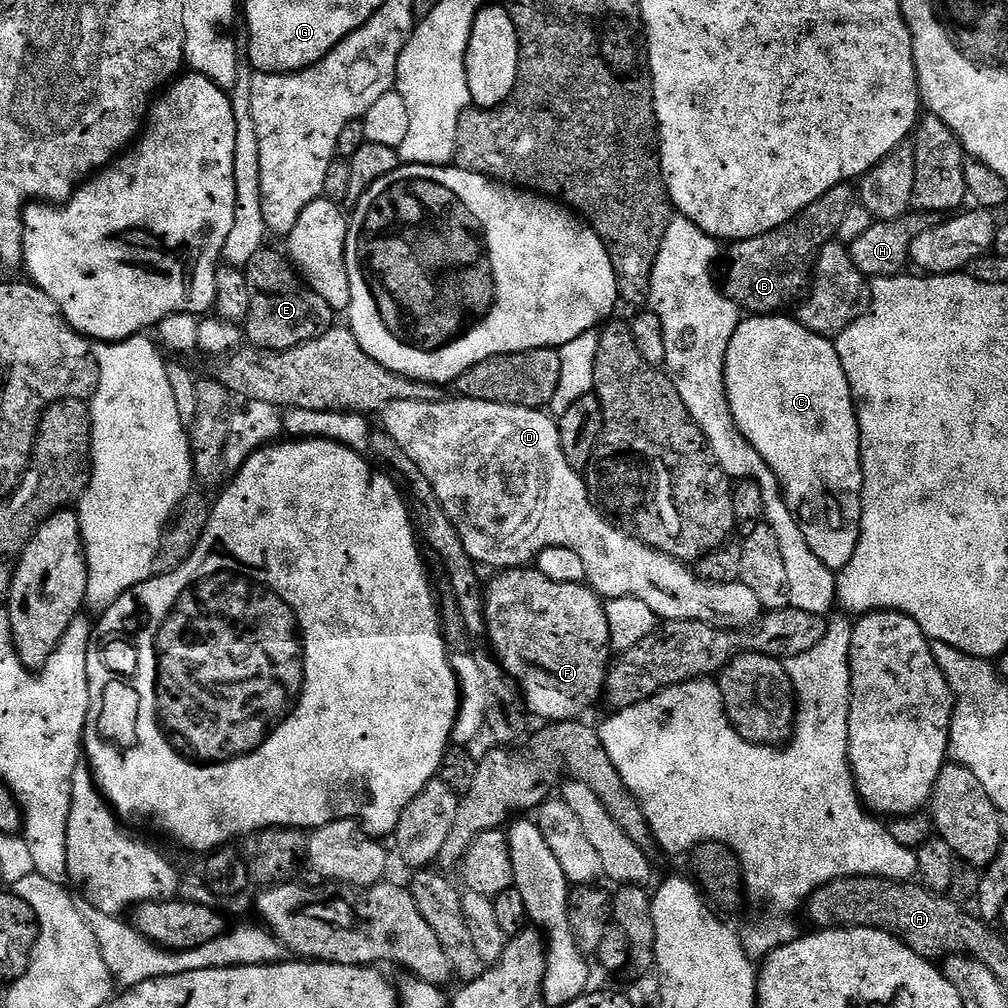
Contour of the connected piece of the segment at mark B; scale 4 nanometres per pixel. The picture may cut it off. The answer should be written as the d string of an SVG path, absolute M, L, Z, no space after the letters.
M839 184L834 186L834 190L822 194L822 198L806 206L806 210L790 218L790 222L766 234L729 243L724 284L722 280L724 295L731 298L745 313L757 316L780 314L788 310L788 307L791 309L809 287L822 246L837 239L842 226L842 214L850 210L853 202L853 185Z

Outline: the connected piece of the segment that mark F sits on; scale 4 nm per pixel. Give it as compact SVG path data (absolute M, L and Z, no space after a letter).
M521 566L501 571L492 581L487 581L484 594L486 606L486 622L488 623L487 639L492 640L491 651L500 662L501 668L507 675L515 680L516 685L524 693L524 703L527 704L529 713L533 717L541 716L544 722L559 722L561 720L574 720L583 717L583 712L595 702L596 699L605 695L604 684L608 681L608 666L610 657L613 655L612 639L610 638L610 622L606 622L605 601L592 591L587 583L563 584L562 582L550 582L546 574L542 574L534 566Z

